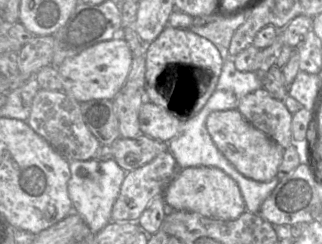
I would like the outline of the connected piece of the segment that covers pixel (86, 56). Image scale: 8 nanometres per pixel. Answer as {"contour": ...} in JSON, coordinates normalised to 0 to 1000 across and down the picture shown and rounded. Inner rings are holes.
{"contour":[[[379,143],[298,176],[248,217],[208,238],[177,279],[193,320],[196,373],[248,422],[351,410],[376,377],[407,283],[410,213]]]}

